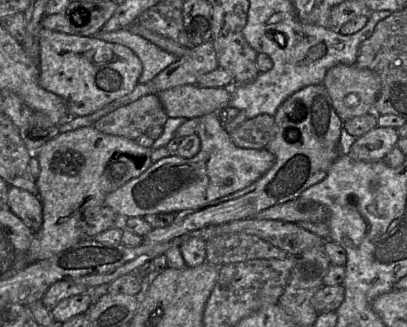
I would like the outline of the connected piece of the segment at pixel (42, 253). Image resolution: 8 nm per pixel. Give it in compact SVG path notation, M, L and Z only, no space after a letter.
M93 125L59 133L46 141L37 155L40 172L35 179L42 203L42 225L34 233L28 262L47 259L81 240L84 212L104 205L107 194L147 170L152 165L152 151L135 140L100 132Z

